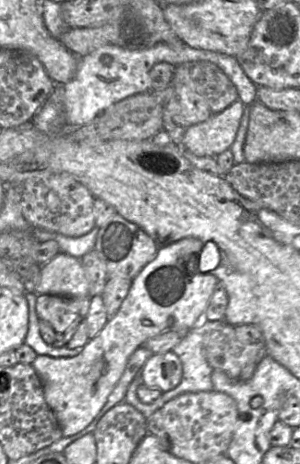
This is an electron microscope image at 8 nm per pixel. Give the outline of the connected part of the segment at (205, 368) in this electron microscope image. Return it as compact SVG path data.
M202 320L198 323L194 328L192 328L183 339L172 349L172 351L180 358L183 367L183 377L180 384L172 390L163 392L162 395L157 398L154 402L145 404L142 403L137 396L137 388L142 385L142 377L141 374L137 374L133 381L130 383L125 402L135 407L139 410L146 419L149 419L155 411L160 409L166 402L169 400L179 396L180 394L187 392L203 392L203 391L213 391L214 386L212 383L212 372L213 369L207 362L204 355L204 338L205 335L219 329L221 324L226 322L222 321L210 321L210 320Z

